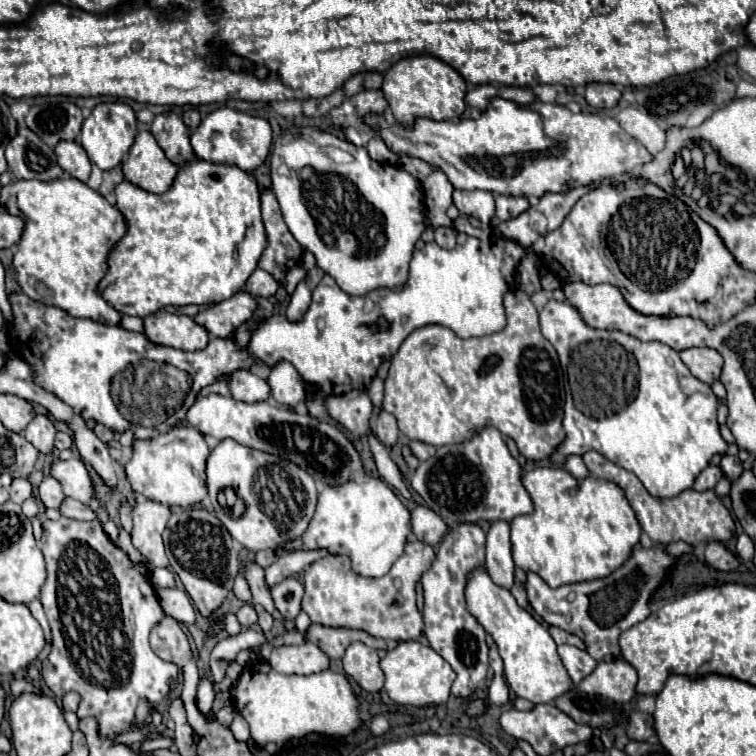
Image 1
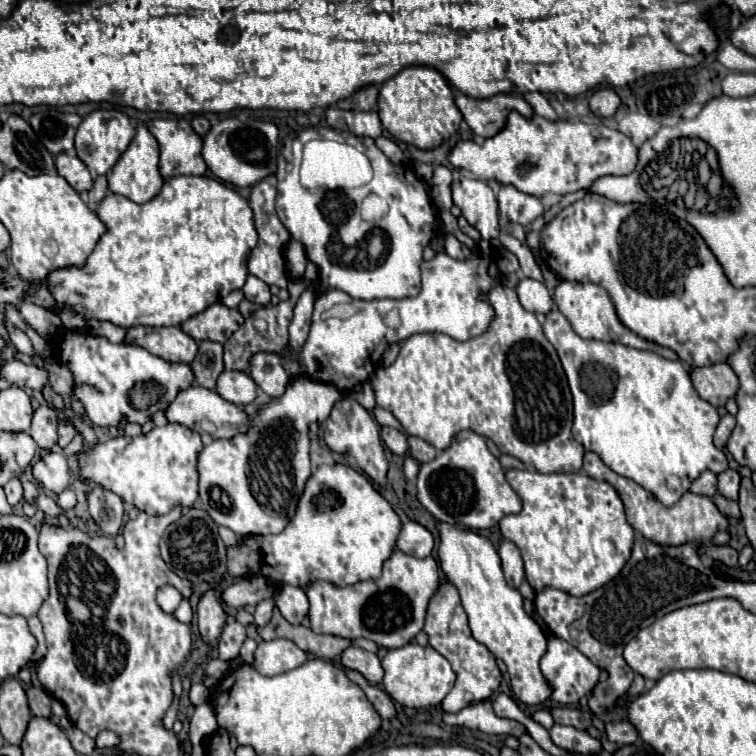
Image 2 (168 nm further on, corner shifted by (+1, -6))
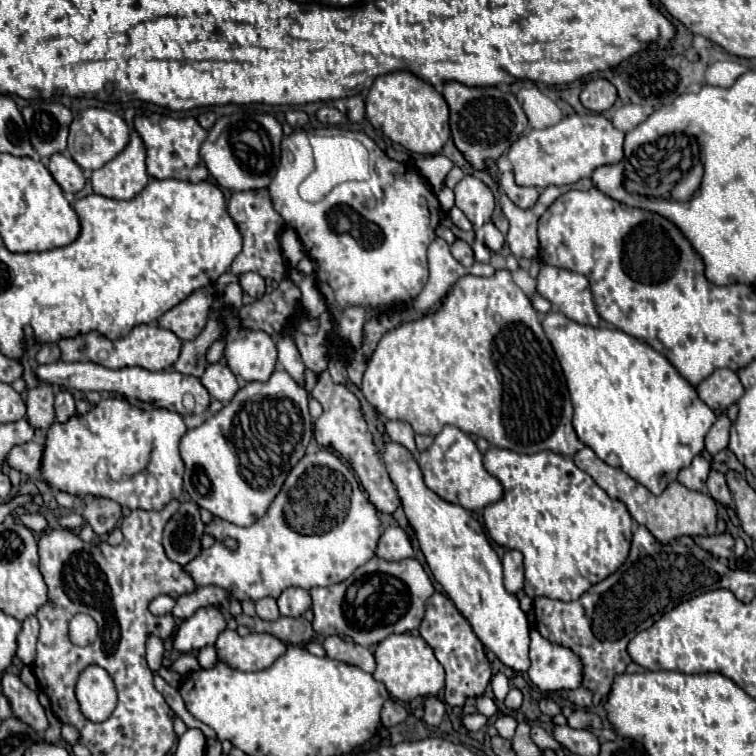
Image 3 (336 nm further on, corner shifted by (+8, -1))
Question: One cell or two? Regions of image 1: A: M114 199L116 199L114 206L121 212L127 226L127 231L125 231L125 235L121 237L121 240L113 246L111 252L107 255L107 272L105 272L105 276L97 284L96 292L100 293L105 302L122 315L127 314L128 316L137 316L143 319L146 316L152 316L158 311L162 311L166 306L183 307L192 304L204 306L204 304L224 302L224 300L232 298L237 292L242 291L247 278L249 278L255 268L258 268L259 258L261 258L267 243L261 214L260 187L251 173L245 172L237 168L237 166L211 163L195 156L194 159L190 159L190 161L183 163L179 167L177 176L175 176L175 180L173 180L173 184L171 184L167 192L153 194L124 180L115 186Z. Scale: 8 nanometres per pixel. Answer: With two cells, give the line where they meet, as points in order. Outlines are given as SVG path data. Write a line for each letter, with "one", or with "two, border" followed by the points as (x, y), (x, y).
A: one

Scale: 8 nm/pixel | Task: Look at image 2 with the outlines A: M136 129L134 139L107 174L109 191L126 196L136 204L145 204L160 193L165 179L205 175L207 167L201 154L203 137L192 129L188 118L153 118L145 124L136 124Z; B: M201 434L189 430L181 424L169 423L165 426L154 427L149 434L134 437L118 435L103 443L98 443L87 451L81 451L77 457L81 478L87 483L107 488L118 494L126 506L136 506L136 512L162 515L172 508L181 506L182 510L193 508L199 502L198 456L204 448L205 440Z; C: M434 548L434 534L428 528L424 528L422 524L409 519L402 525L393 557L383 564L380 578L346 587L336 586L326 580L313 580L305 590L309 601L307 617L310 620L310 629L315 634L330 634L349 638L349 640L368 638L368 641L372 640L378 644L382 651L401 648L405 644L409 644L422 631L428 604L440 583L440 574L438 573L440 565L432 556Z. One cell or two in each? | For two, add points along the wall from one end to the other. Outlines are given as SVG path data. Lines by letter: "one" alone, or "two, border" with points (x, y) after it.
A: two, border (145, 124), (158, 145), (159, 173), (164, 179)
B: one
C: two, border (396, 549), (416, 557), (431, 555)

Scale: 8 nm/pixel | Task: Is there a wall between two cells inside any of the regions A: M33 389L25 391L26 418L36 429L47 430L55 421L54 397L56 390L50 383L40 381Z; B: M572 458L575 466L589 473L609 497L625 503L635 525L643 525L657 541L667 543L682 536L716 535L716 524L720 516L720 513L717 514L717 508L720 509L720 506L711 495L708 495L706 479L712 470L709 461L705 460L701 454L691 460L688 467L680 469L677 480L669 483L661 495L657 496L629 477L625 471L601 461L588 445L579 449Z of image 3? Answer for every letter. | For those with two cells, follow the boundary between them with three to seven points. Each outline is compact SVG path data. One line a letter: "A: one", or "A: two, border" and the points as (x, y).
A: one
B: two, border (676, 480), (688, 488), (707, 494)

